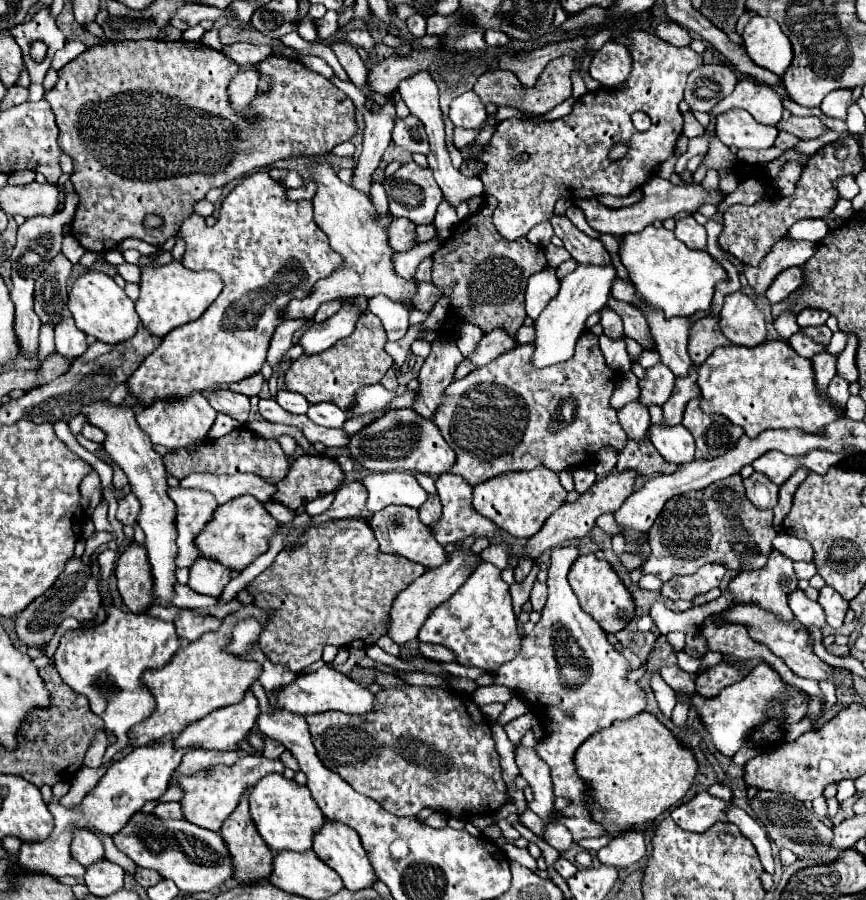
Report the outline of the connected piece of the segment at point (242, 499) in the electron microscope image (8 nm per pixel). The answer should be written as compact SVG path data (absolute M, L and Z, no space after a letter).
M240 496L222 504L216 508L210 522L202 528L202 532L196 536L194 546L198 548L202 558L210 558L214 562L220 562L222 566L230 570L244 570L248 564L252 564L260 554L268 550L270 536L280 528L280 522L276 522L262 502L258 502L252 496Z

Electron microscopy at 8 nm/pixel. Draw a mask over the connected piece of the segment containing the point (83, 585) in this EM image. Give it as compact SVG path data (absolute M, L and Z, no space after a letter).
M72 558L64 572L58 576L56 584L40 598L36 598L24 612L20 612L20 616L16 618L16 634L20 638L22 644L26 644L28 648L38 648L42 650L54 636L58 624L66 618L72 616L78 622L88 622L96 618L96 612L102 604L96 580L90 574L90 568L82 564L80 558Z

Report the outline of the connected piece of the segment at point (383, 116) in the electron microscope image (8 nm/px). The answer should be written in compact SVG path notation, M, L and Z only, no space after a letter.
M334 80L334 84L338 88L342 88L354 102L354 106L364 114L364 148L362 148L362 156L360 162L354 170L354 188L370 192L370 176L372 172L378 168L378 162L382 160L384 150L388 148L388 144L392 142L392 130L394 130L394 120L396 120L396 104L392 94L388 94L388 102L378 110L372 112L364 106L364 96L362 92L356 90L356 86L342 82L342 80Z

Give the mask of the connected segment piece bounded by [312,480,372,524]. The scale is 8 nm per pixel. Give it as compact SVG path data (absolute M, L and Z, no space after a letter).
M354 480L354 482L342 484L336 490L336 500L332 502L332 506L324 514L314 516L312 524L320 524L320 522L326 522L326 520L334 520L334 518L352 518L352 516L370 520L372 512L368 512L364 508L366 498L368 498L368 492L366 492L362 482Z

